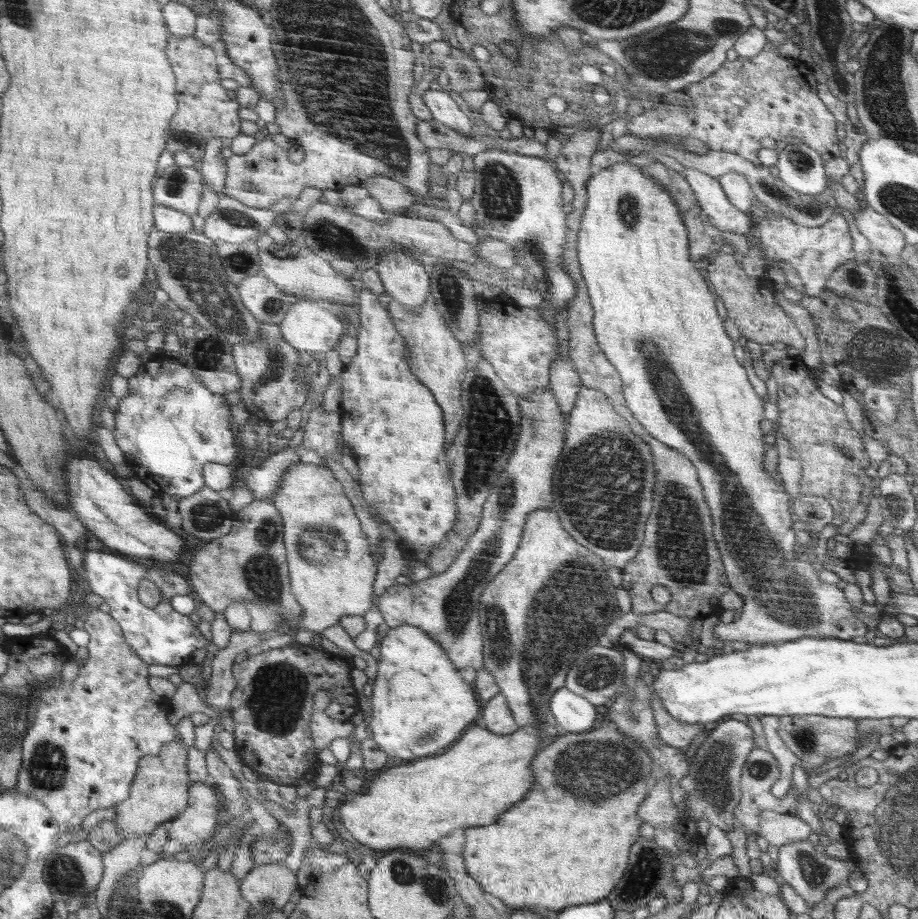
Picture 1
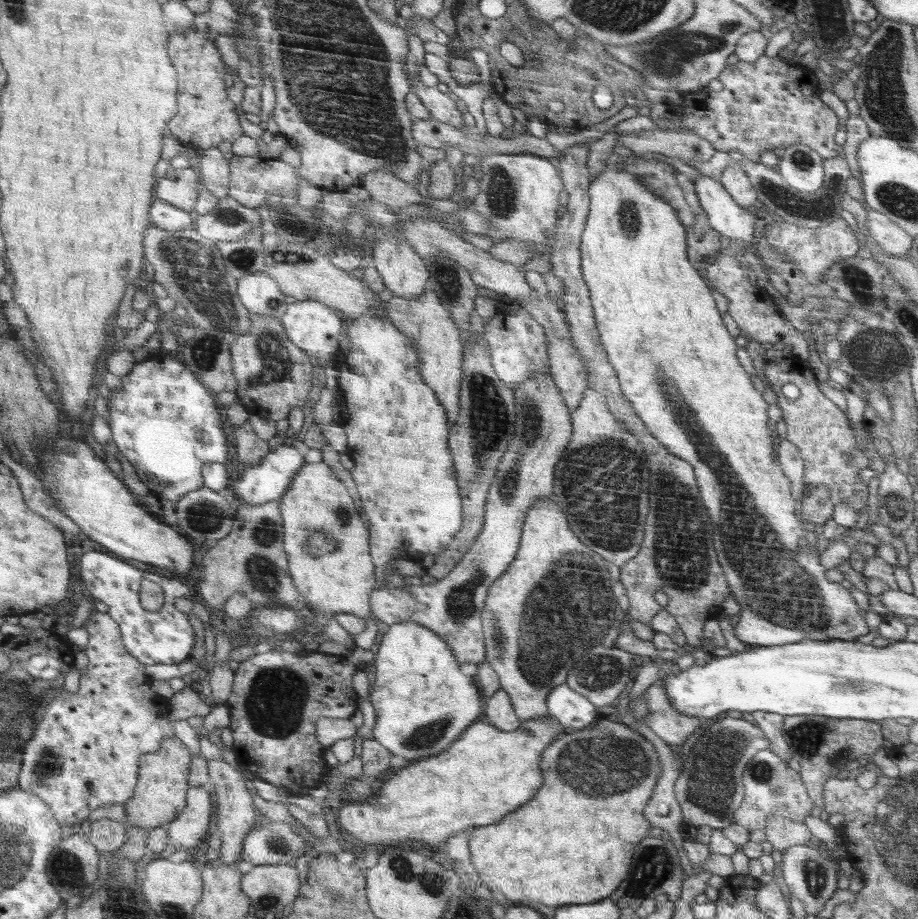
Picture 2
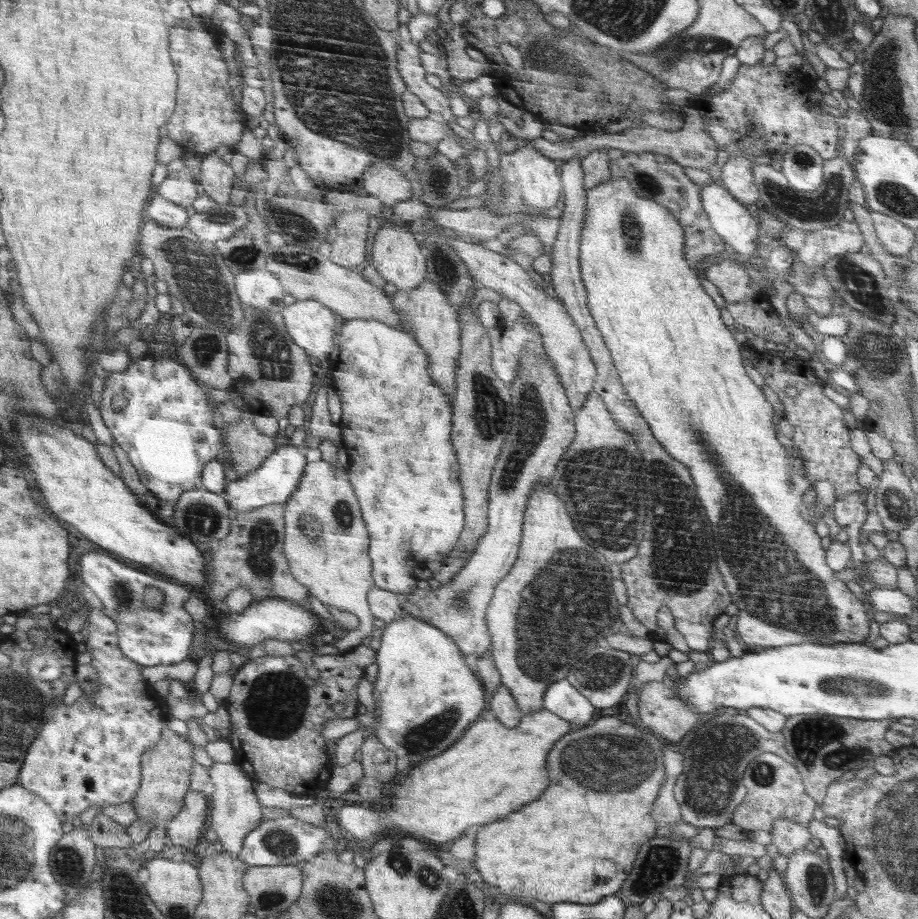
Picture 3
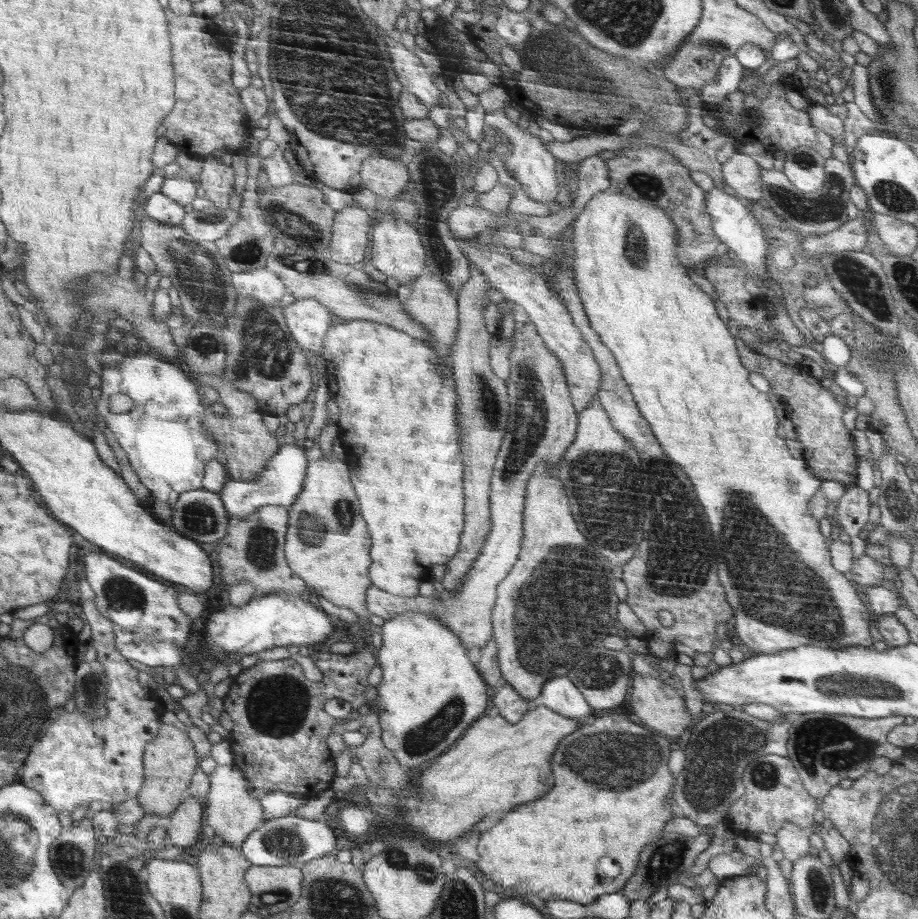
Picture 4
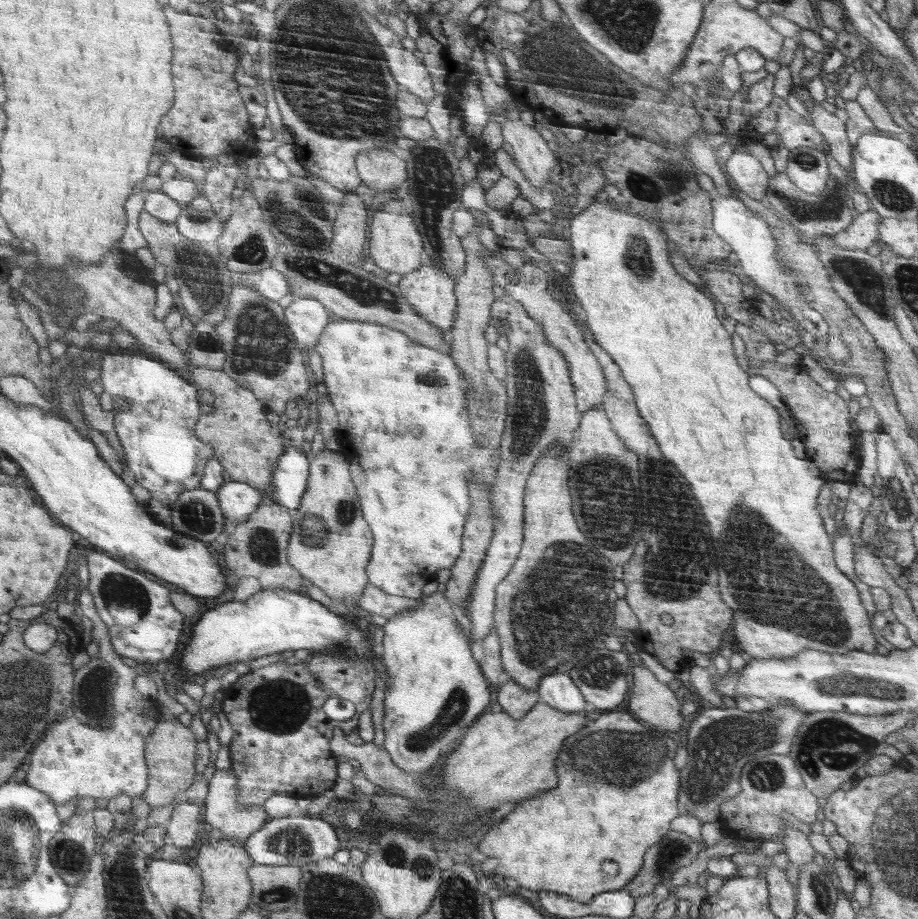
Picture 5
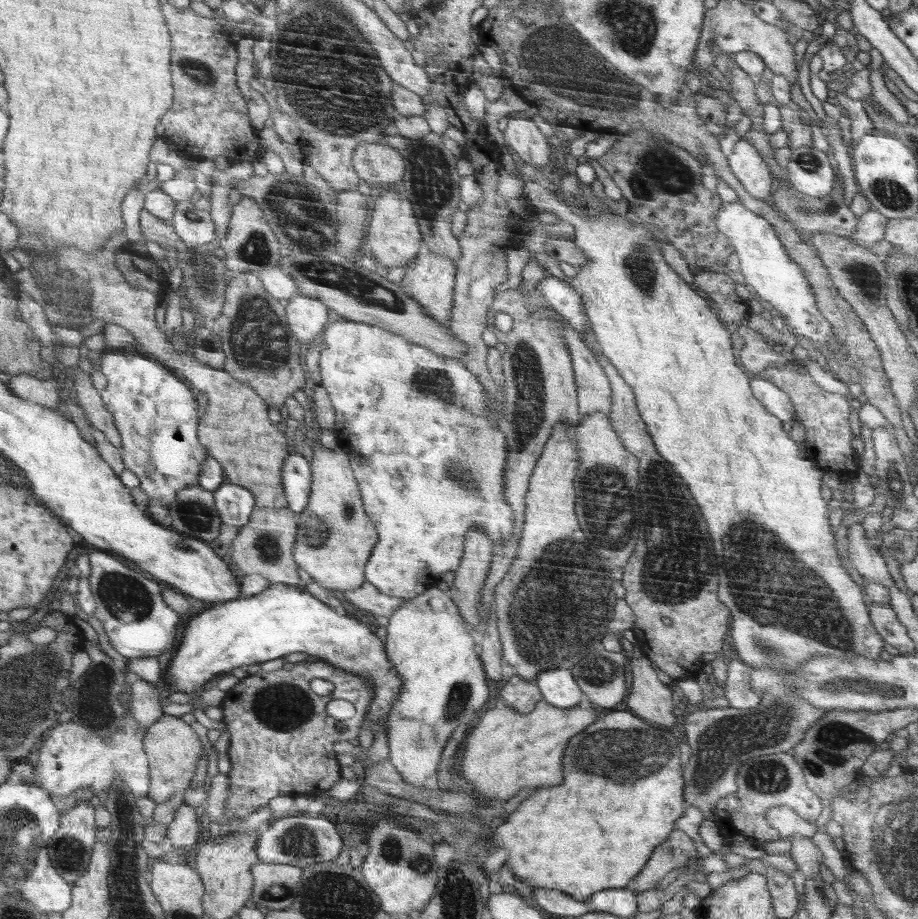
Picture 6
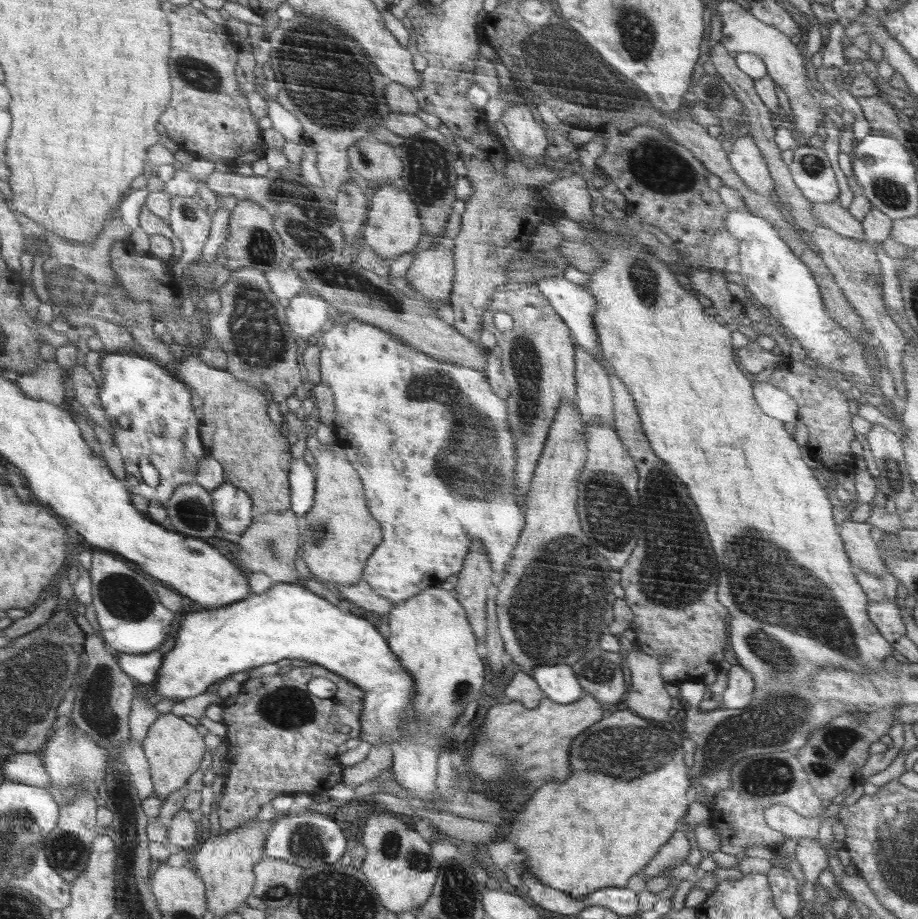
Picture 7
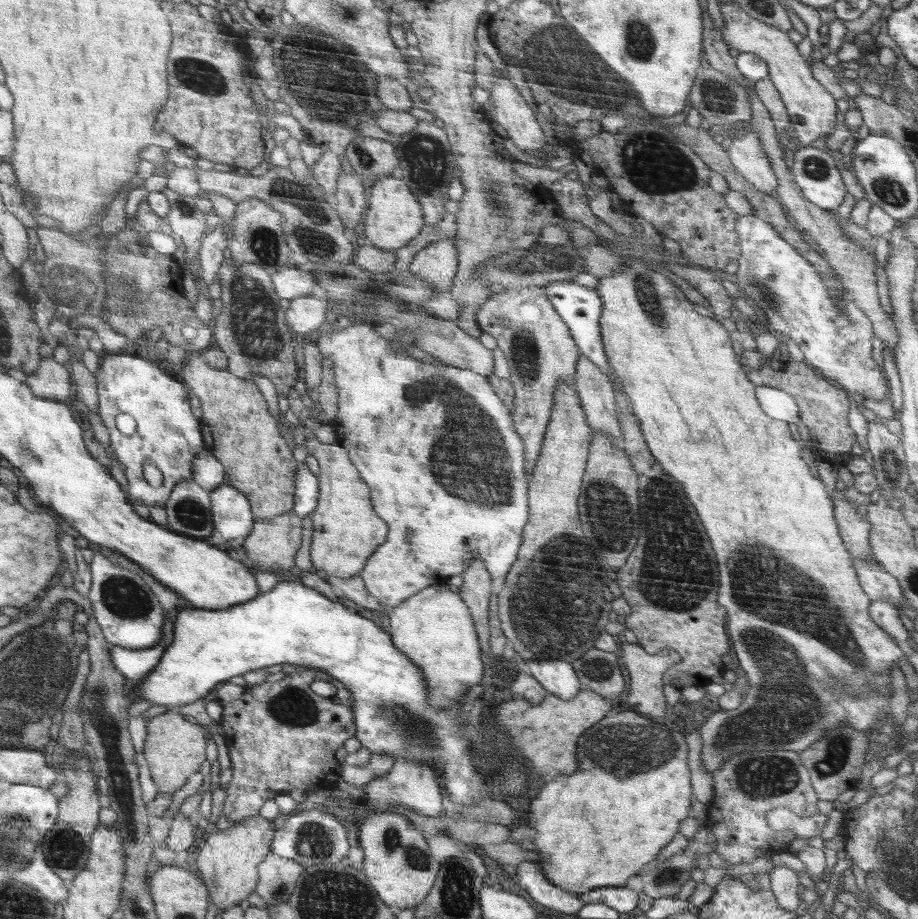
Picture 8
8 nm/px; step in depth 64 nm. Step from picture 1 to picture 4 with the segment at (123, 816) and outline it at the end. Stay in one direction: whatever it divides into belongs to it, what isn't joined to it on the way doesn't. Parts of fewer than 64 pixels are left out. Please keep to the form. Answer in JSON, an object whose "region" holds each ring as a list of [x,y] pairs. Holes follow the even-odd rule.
{"region":[[[164,725],[161,733],[152,741],[145,754],[147,784],[138,800],[142,802],[148,816],[158,814],[162,818],[176,814],[185,802],[184,795],[195,781],[195,774],[200,766],[197,746],[190,734],[173,725]]]}

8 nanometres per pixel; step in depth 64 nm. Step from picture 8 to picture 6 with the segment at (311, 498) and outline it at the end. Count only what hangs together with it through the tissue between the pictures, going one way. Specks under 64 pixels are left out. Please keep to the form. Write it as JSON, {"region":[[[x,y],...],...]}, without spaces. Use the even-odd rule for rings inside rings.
{"region":[[[291,452],[282,465],[285,497],[289,502],[288,509],[300,514],[308,504],[311,493],[311,464],[301,453]]]}

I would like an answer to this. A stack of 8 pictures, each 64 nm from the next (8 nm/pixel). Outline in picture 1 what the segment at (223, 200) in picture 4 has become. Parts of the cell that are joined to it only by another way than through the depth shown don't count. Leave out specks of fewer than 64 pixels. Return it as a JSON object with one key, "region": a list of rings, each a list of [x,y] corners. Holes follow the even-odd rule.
{"region":[[[215,138],[206,146],[206,154],[199,164],[204,174],[207,186],[219,193],[226,194],[226,185],[229,175],[229,158],[222,154],[226,145],[222,144],[220,138]]]}

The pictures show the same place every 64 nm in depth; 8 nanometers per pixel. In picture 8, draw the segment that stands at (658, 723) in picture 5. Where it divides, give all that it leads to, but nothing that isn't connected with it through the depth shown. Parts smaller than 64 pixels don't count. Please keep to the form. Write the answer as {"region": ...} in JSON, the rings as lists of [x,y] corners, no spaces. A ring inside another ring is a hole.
{"region":[[[623,643],[620,645],[619,655],[625,662],[626,668],[630,675],[630,692],[626,702],[632,706],[633,710],[641,715],[664,721],[664,692],[662,692],[662,674],[665,674],[670,666],[679,664],[682,656],[675,650],[661,650],[656,654],[648,654],[640,645],[636,643]]]}

